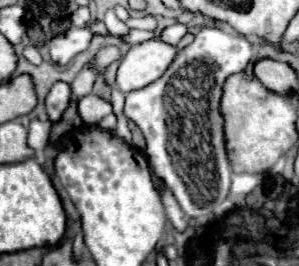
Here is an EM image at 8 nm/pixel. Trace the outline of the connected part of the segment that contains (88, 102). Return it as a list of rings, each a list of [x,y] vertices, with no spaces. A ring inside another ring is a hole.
[[[87,94],[87,96],[83,96],[83,98],[79,100],[77,110],[79,110],[79,116],[81,116],[83,120],[97,124],[101,118],[105,118],[107,114],[111,114],[113,108],[111,108],[111,102],[109,102],[109,100],[101,98],[101,96],[97,96],[97,94]]]

